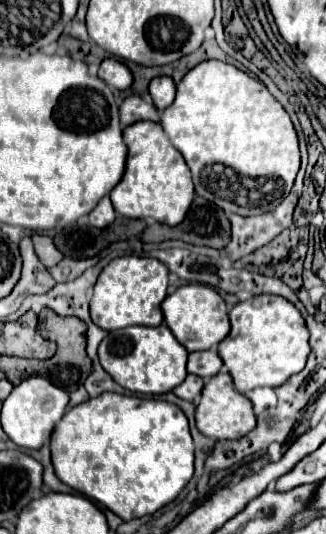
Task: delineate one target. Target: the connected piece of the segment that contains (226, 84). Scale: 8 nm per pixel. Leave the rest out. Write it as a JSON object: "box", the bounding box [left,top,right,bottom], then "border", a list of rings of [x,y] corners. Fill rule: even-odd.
{"box":[161,60,299,216],"border":[[[205,60],[189,70],[177,84],[175,102],[165,108],[161,126],[167,132],[171,144],[183,154],[187,166],[193,172],[195,192],[213,204],[219,204],[225,212],[241,216],[257,216],[275,210],[281,200],[291,192],[295,176],[299,172],[299,140],[287,110],[267,90],[263,82],[251,78],[247,72],[221,60]]]}

